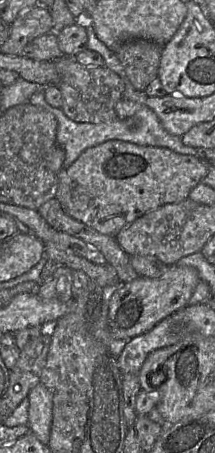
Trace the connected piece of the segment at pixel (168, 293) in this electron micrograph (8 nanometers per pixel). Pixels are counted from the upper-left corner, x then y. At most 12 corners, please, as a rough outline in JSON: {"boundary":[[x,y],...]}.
{"boundary":[[195,268],[120,284],[109,301],[112,338],[129,340],[189,304]]}

